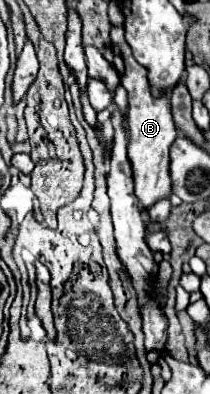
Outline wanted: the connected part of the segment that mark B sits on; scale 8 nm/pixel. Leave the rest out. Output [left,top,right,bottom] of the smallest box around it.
[110,26,176,210]

